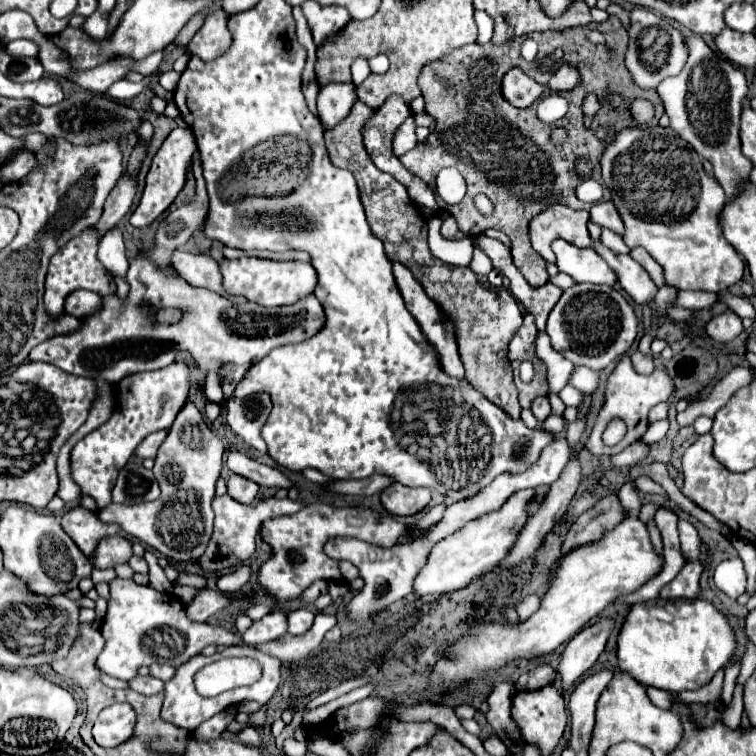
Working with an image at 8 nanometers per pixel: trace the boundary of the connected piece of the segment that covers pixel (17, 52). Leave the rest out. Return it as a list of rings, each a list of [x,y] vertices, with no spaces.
[[[19,38],[19,40],[11,40],[5,50],[11,54],[11,56],[31,56],[35,58],[37,52],[39,52],[39,46],[35,46],[35,42],[27,40],[27,38]]]

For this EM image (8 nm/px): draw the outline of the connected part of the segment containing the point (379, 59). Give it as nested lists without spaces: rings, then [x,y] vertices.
[[[385,54],[375,56],[375,58],[369,60],[369,66],[371,66],[371,70],[373,70],[375,74],[385,74],[385,72],[389,70],[389,58],[387,58]]]

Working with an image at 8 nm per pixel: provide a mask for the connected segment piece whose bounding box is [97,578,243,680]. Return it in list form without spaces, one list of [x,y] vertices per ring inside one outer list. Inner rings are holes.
[[[115,578],[111,582],[111,594],[107,602],[107,614],[101,624],[101,634],[105,638],[105,648],[97,658],[97,668],[107,676],[121,680],[135,678],[141,666],[169,664],[177,668],[209,644],[243,644],[239,634],[227,632],[225,628],[211,626],[207,622],[191,622],[185,616],[183,604],[173,594],[157,592],[151,586],[139,586],[137,582],[123,578]]]

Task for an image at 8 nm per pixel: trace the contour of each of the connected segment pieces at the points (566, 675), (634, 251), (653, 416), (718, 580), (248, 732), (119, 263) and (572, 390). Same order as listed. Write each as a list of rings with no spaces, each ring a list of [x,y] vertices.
[[[599,618],[593,626],[583,628],[575,638],[569,640],[557,666],[563,680],[563,690],[569,690],[581,678],[581,674],[595,664],[599,654],[605,650],[613,626],[613,618]]]
[[[631,248],[631,252],[629,252],[647,272],[649,272],[649,276],[653,278],[653,282],[657,284],[657,286],[661,286],[663,284],[663,268],[643,250],[643,248]]]
[[[661,402],[654,406],[648,414],[649,423],[667,418],[668,410],[669,405],[667,402]]]
[[[741,558],[723,560],[713,572],[713,582],[727,596],[731,598],[741,596],[745,592],[745,582],[747,582],[747,574],[743,570]]]
[[[253,726],[243,728],[243,730],[237,734],[237,740],[243,742],[243,744],[247,744],[247,746],[259,746],[259,734],[257,734],[257,730],[255,730]]]
[[[113,228],[111,232],[107,232],[101,238],[97,258],[107,268],[109,274],[115,274],[115,276],[123,276],[125,278],[127,268],[129,268],[129,262],[127,262],[127,256],[125,256],[123,234],[121,234],[119,228]]]
[[[565,386],[565,388],[559,392],[559,396],[561,396],[561,400],[563,400],[567,406],[579,406],[579,404],[583,402],[583,398],[585,398],[585,392],[577,390],[575,386]]]

